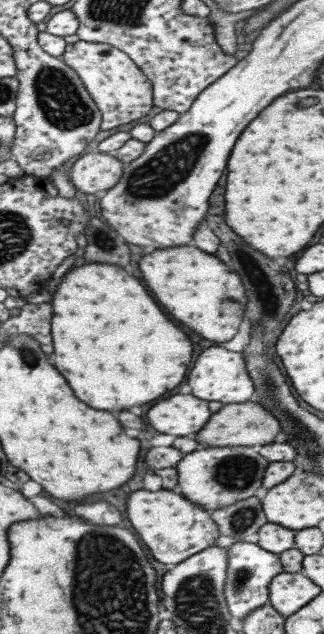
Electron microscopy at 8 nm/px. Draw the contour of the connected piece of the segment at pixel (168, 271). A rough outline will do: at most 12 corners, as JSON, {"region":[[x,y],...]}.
{"region":[[191,244],[139,261],[157,303],[213,344],[247,297],[238,273]]}

